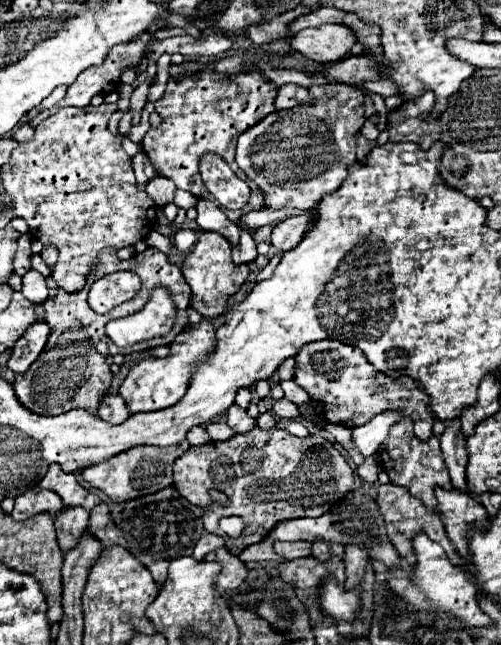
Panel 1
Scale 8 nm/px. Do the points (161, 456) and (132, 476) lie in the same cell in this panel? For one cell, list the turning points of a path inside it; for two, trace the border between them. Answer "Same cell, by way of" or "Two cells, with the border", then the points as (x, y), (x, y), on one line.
Same cell, by way of (147, 468)

